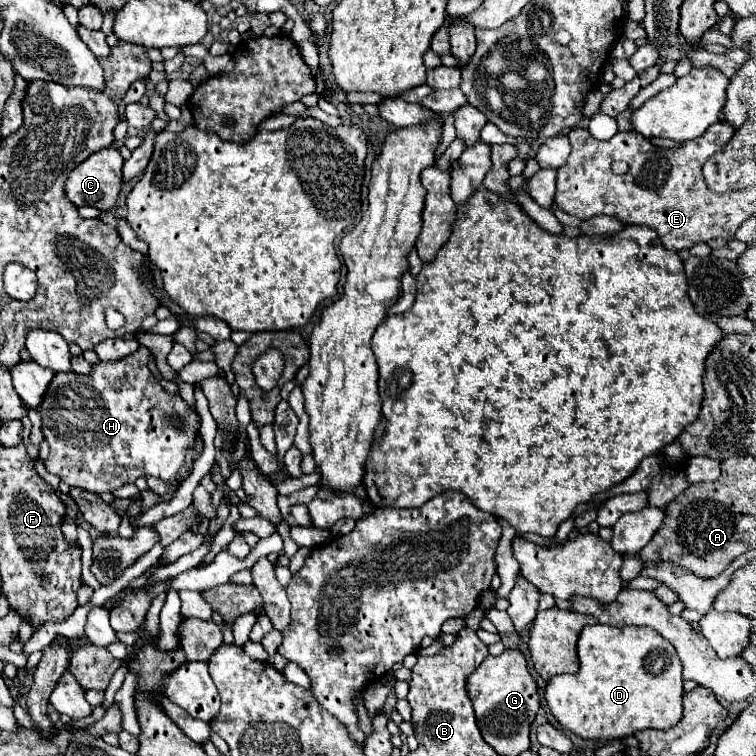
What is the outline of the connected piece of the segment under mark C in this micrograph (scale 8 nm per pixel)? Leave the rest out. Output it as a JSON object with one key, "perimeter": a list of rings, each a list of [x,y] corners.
{"perimeter":[[[103,148],[83,160],[67,178],[65,194],[75,206],[93,206],[97,210],[111,210],[121,190],[121,166],[123,158],[117,148]]]}

